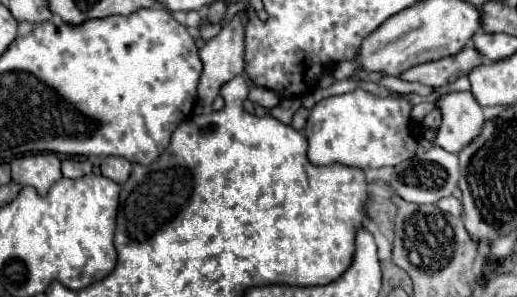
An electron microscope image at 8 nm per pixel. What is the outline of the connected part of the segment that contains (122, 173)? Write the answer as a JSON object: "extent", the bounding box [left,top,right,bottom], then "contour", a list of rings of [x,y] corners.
{"extent":[100,156,132,184],"contour":[[[106,156],[102,158],[100,170],[102,170],[102,176],[114,180],[116,184],[124,184],[124,180],[128,180],[132,172],[132,164],[120,156]]]}

